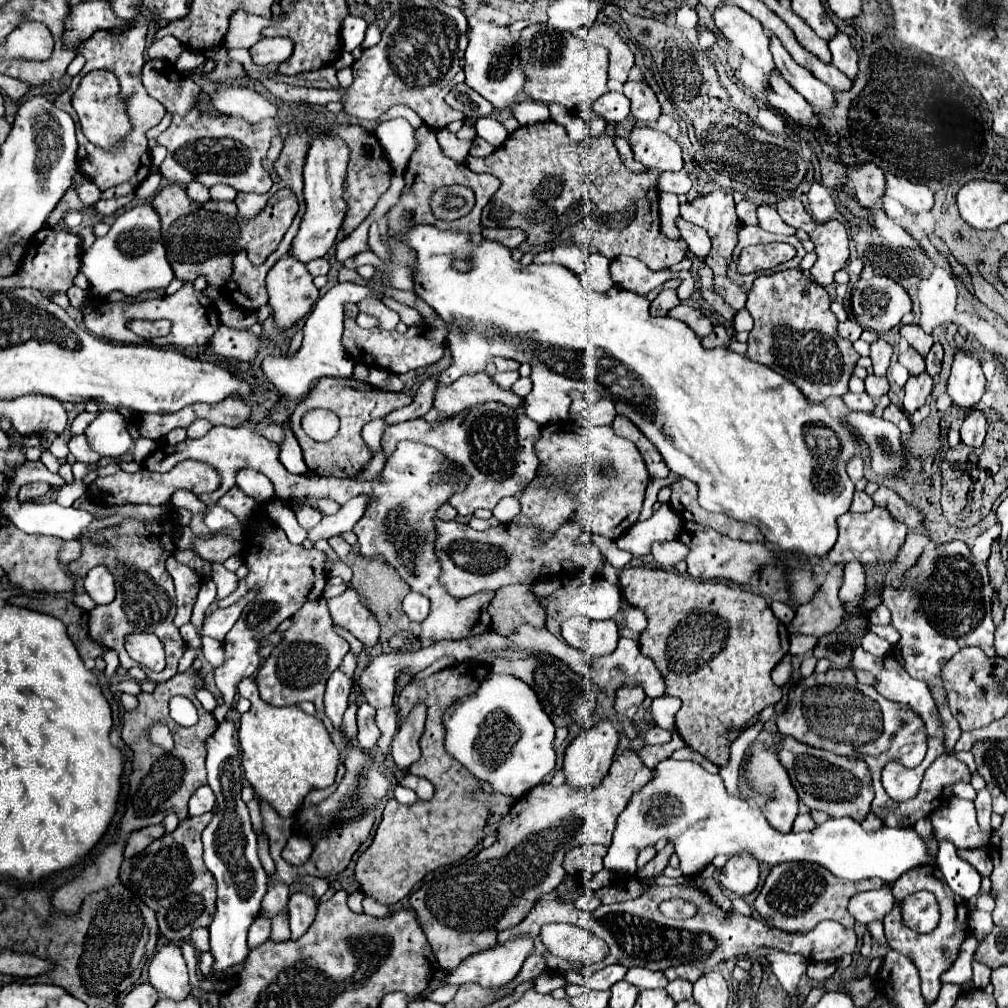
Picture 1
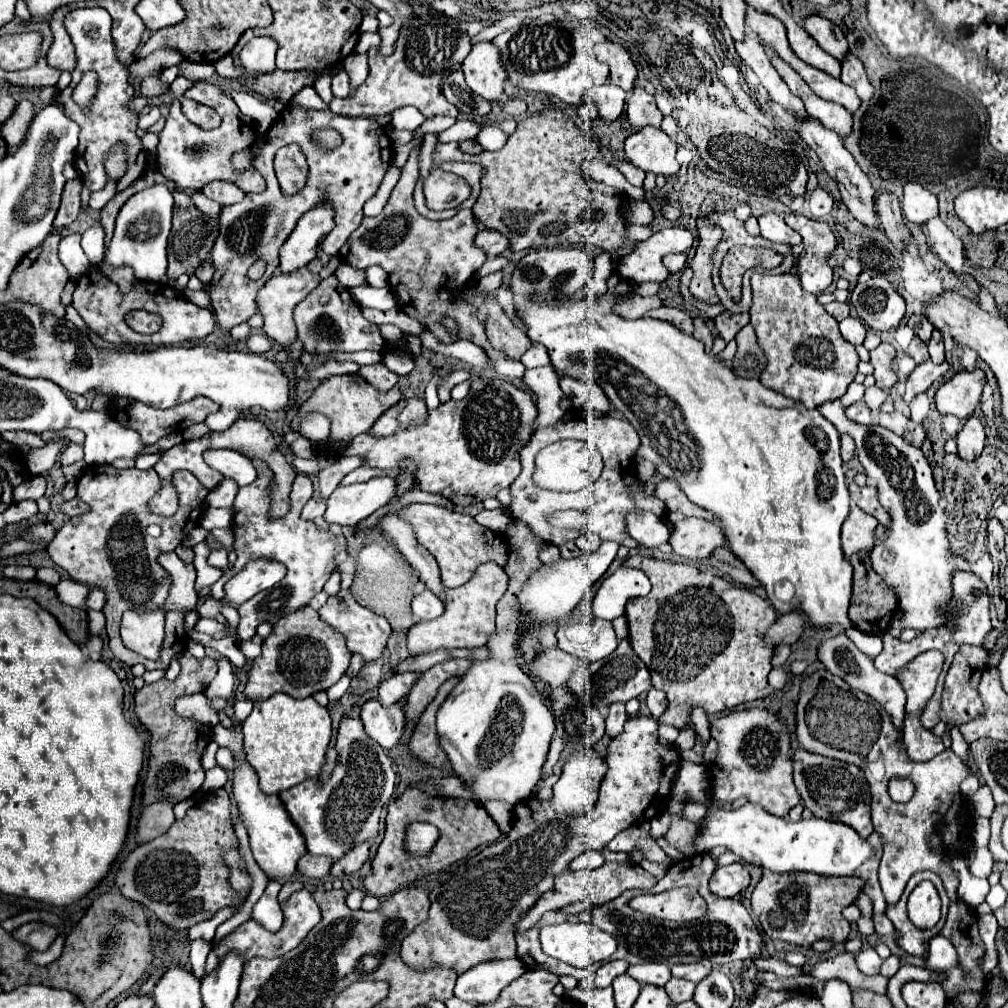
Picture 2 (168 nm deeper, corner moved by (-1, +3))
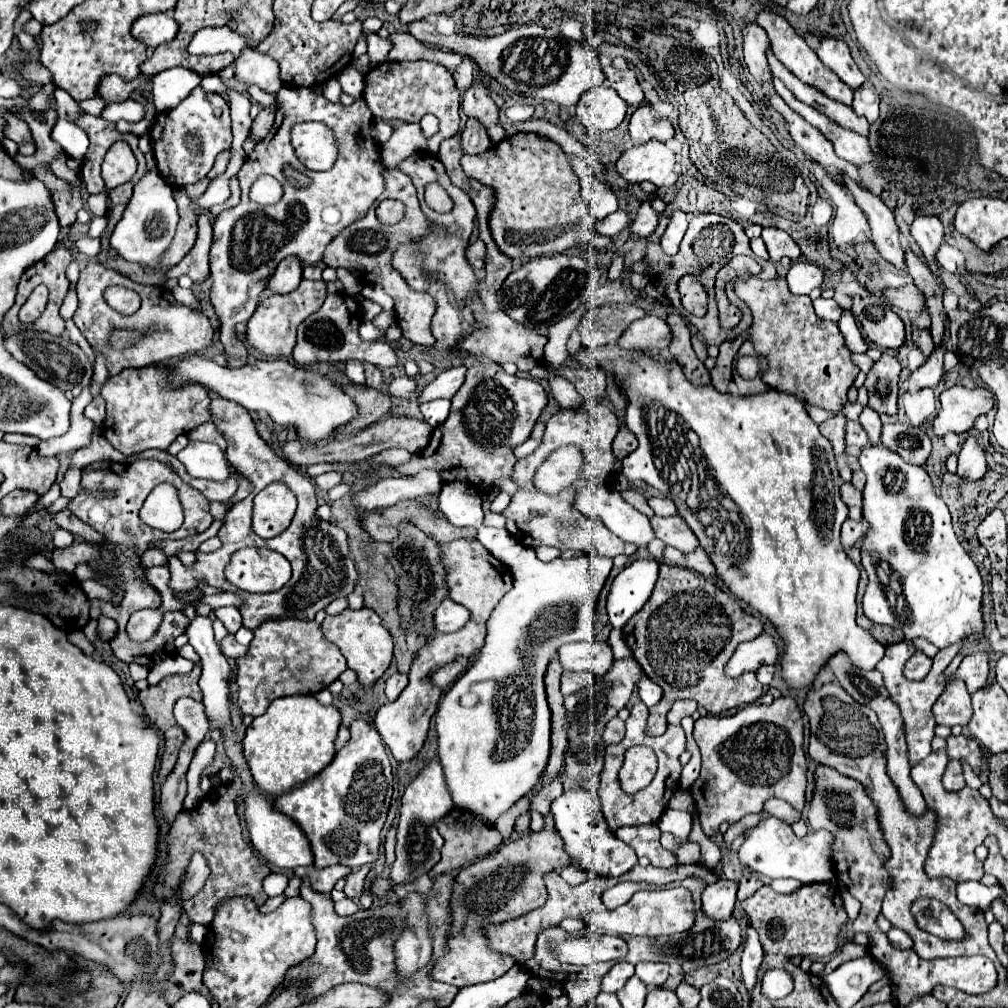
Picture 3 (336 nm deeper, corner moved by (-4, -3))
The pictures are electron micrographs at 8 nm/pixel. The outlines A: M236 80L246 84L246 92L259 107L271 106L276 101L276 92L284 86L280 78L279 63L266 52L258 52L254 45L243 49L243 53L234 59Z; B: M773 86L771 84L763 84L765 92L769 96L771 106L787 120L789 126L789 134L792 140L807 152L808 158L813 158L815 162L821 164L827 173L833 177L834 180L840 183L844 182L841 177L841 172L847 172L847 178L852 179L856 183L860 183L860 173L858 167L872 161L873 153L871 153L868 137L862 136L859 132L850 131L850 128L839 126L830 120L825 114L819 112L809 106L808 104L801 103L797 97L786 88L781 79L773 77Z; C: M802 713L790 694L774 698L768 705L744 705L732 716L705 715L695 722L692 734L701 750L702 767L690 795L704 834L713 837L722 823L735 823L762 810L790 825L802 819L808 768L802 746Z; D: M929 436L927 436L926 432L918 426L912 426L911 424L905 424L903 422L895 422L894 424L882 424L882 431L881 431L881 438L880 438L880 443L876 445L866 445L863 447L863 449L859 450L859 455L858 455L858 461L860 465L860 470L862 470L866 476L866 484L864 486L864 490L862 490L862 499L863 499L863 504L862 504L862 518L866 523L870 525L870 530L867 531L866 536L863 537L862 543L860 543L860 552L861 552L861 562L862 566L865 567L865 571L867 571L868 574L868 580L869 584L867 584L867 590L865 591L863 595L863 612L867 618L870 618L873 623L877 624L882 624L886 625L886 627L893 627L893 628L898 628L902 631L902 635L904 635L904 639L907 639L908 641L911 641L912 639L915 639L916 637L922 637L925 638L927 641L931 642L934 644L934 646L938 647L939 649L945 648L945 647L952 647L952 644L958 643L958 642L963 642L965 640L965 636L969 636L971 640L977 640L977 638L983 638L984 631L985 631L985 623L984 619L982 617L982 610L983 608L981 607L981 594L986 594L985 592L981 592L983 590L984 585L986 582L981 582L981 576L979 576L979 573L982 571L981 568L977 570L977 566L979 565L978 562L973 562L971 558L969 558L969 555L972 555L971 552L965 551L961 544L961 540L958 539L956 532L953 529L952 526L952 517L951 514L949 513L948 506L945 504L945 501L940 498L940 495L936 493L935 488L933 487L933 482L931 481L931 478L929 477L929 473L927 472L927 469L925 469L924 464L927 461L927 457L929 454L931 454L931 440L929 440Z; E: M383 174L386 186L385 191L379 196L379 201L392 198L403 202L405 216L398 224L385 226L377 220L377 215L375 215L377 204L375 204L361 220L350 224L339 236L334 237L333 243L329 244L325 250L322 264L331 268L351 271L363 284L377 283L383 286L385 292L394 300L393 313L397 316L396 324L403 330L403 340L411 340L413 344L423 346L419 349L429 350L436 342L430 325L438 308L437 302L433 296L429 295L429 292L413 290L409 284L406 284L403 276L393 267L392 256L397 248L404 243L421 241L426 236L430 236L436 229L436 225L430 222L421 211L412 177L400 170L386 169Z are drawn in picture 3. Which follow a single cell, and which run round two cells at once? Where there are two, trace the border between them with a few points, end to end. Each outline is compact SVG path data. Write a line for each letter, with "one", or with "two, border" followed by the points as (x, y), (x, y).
A: two, border (246, 85), (253, 84), (264, 91), (275, 94)
B: two, border (773, 86), (776, 93), (792, 109), (832, 144), (839, 157), (858, 166)
C: two, border (764, 809), (763, 806), (772, 797), (779, 797), (800, 811)
D: two, border (880, 443), (892, 449), (907, 462), (923, 465)
E: one

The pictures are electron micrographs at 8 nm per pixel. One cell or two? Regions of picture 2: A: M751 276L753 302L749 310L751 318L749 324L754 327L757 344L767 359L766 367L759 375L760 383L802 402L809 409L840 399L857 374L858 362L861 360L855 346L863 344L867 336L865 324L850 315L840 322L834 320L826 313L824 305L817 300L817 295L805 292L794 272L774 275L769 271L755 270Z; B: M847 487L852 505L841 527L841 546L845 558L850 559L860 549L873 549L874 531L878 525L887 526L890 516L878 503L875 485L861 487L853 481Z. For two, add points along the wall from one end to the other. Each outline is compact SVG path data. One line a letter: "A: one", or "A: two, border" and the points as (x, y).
A: two, border (839, 322), (839, 332), (854, 346)
B: two, border (852, 504), (862, 512), (872, 516), (879, 524)

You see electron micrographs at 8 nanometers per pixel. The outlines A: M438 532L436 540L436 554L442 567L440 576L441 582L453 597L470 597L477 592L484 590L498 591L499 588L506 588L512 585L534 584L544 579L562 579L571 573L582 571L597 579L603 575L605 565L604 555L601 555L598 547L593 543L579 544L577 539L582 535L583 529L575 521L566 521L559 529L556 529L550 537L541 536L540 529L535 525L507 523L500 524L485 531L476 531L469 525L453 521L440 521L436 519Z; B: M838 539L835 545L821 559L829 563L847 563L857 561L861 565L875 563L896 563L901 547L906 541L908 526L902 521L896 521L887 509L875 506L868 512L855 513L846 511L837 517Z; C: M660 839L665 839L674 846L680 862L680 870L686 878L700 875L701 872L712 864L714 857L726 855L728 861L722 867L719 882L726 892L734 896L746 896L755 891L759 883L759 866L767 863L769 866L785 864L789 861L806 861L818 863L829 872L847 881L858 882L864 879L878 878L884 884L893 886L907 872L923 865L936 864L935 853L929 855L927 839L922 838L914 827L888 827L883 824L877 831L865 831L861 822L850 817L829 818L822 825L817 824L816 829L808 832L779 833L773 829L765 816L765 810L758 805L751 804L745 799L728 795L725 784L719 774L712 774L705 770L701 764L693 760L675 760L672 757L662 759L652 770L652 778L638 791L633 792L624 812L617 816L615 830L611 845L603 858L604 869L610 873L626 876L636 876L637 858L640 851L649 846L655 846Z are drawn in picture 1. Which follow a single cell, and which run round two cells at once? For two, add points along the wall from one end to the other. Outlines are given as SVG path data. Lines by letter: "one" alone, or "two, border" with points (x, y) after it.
A: one
B: one
C: two, border (728, 858), (736, 852), (747, 851), (760, 863)

